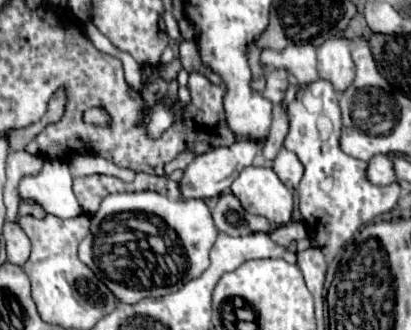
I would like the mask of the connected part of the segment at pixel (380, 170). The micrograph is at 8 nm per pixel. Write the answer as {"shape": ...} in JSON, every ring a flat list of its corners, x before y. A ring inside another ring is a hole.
{"shape":[[377,155,367,165,367,177,373,185,389,185,395,181,393,163,387,155]]}

